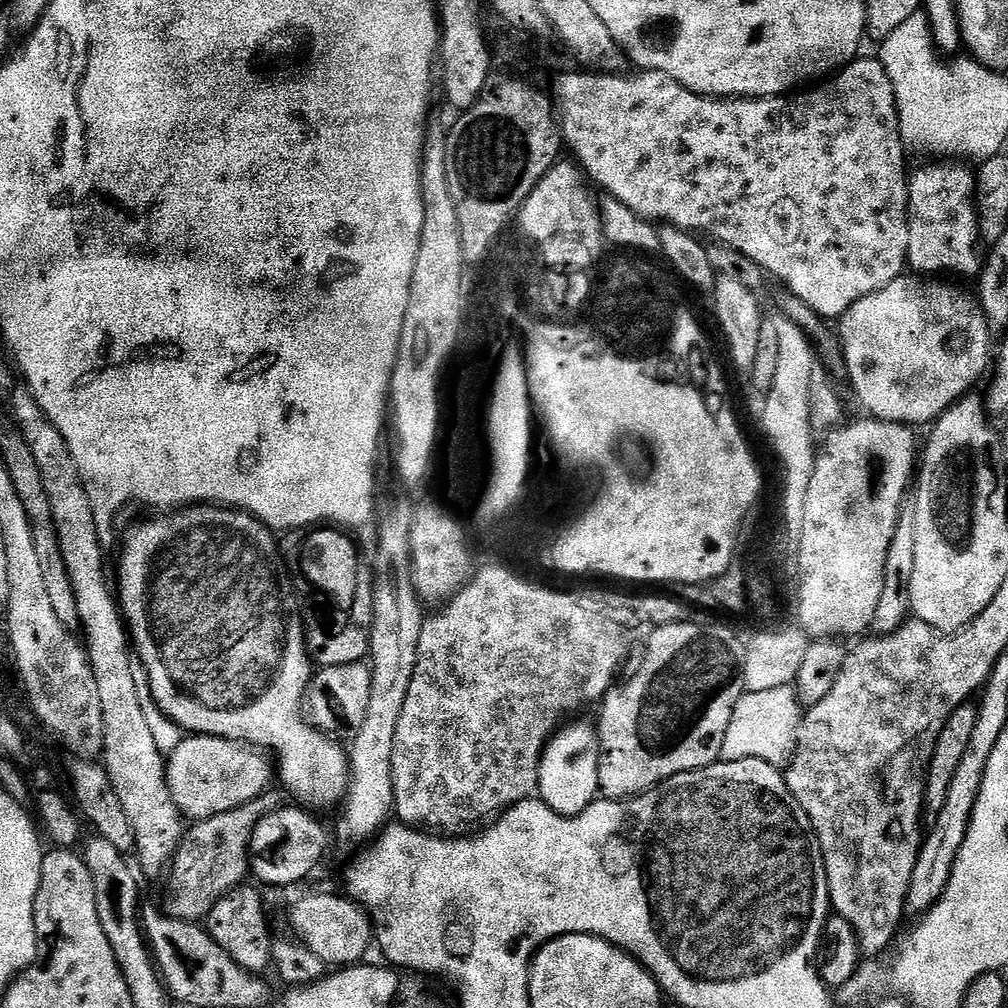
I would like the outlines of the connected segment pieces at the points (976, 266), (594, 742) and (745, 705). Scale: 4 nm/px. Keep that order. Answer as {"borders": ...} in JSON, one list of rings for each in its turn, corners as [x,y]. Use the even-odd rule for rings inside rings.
{"borders":[[[[944,158],[939,162],[928,162],[921,168],[911,169],[908,176],[908,262],[907,267],[916,274],[944,274],[953,272],[956,276],[979,277],[982,263],[982,248],[976,243],[982,240],[982,233],[976,214],[976,178],[967,163],[953,162]]],[[[568,722],[548,739],[540,756],[539,799],[563,816],[577,816],[587,804],[597,799],[600,792],[598,762],[600,742],[595,727]]],[[[795,687],[758,690],[757,693],[745,691],[730,714],[729,725],[722,738],[720,760],[758,758],[767,764],[783,765],[801,715],[802,705],[796,699]]]]}

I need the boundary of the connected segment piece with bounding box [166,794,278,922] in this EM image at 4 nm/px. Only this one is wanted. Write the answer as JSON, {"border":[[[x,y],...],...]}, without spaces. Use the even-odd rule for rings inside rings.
{"border":[[[271,794],[256,797],[240,808],[197,820],[185,831],[172,856],[168,880],[167,915],[174,919],[200,922],[231,888],[237,888],[250,872],[248,843],[260,819],[277,807]]]}

